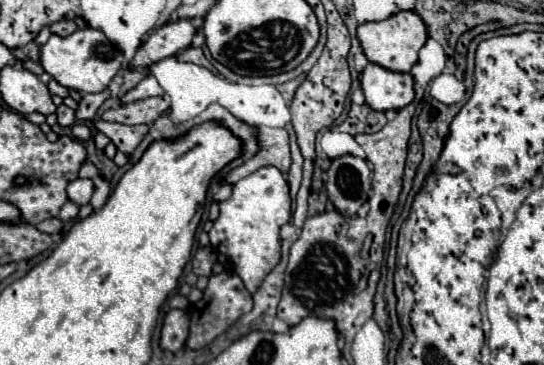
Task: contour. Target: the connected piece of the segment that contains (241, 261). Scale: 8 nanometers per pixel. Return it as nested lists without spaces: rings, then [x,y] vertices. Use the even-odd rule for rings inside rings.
[[[263,166],[247,178],[239,180],[233,186],[231,198],[221,202],[219,218],[209,230],[211,246],[229,256],[237,276],[243,280],[245,288],[255,294],[263,278],[279,264],[281,260],[281,240],[279,230],[291,220],[291,196],[289,184],[285,182],[281,170],[275,166]]]

